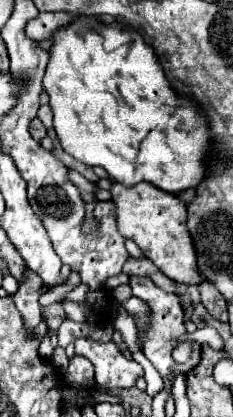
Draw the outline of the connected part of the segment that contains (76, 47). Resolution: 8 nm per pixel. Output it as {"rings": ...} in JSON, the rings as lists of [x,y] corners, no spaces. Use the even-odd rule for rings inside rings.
{"rings":[[[74,17],[54,31],[48,49],[50,59],[42,87],[50,97],[54,129],[62,149],[86,165],[104,167],[114,181],[128,187],[148,181],[168,193],[194,189],[204,177],[204,159],[210,151],[208,129],[204,117],[200,117],[200,109],[170,89],[154,49],[140,37],[140,33],[132,33],[132,39],[122,45],[122,49],[106,53],[94,23],[96,17]]]}

